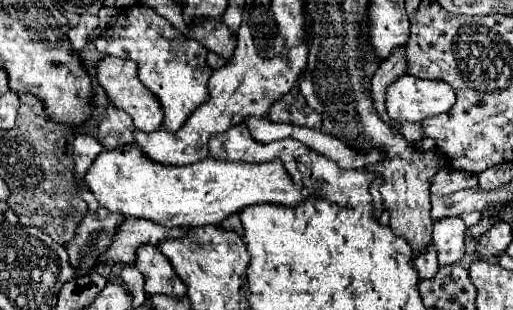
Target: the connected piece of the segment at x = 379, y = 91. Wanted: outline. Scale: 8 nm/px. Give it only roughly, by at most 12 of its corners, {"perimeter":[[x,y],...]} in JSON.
{"perimeter":[[404,48],[384,60],[372,76],[372,100],[376,114],[394,130],[394,122],[384,106],[388,84],[406,74]]}

